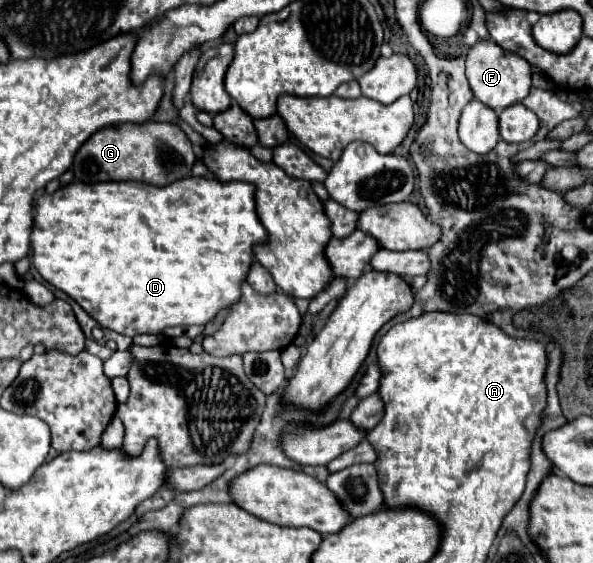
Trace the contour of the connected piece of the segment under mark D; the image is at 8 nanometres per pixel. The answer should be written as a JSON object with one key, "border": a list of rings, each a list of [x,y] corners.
{"border":[[[185,177],[165,187],[133,183],[133,181],[105,181],[105,183],[69,183],[67,187],[57,189],[51,195],[41,195],[37,199],[37,215],[31,233],[33,247],[33,265],[41,273],[41,277],[53,287],[65,291],[71,299],[75,299],[101,327],[117,331],[121,335],[139,335],[139,333],[161,333],[167,327],[177,325],[205,325],[209,323],[221,309],[237,303],[241,299],[241,285],[247,279],[247,273],[253,265],[253,247],[265,245],[269,241],[265,227],[261,225],[255,209],[255,185],[251,183],[221,183],[211,177]]]}

